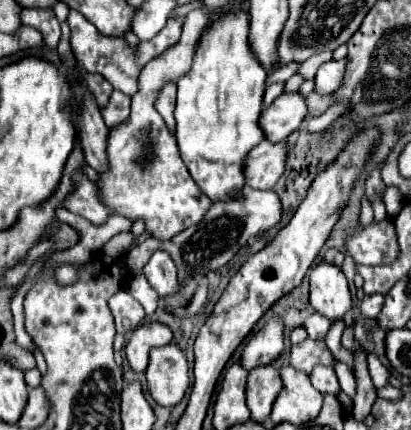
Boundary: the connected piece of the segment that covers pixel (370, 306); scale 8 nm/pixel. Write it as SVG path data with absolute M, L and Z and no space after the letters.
M372 294L372 296L364 296L364 300L360 302L360 312L366 318L376 318L378 312L382 310L384 304L384 296L382 294Z

